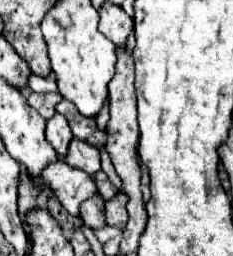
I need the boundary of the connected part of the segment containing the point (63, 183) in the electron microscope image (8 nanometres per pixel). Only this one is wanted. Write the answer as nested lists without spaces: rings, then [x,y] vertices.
[[[58,159],[58,163],[52,163],[50,167],[44,167],[42,183],[46,183],[46,187],[54,191],[60,205],[74,217],[78,217],[80,203],[96,193],[94,179],[84,171],[68,167],[62,159]]]

